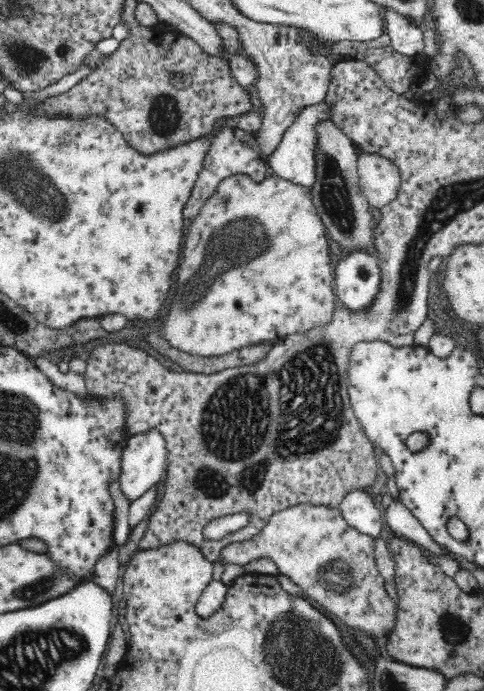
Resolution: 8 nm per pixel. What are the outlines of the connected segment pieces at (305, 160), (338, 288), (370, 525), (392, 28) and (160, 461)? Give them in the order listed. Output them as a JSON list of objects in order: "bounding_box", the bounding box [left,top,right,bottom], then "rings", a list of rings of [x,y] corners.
[{"bounding_box":[267,102,328,187],"rings":[[[323,102],[317,105],[307,105],[293,123],[286,129],[280,138],[278,146],[267,158],[267,170],[269,176],[287,180],[304,187],[311,187],[316,172],[315,148],[314,148],[314,122],[318,118],[327,118],[328,109]]]},{"bounding_box":[334,249,380,310],"rings":[[[364,249],[349,251],[334,268],[334,289],[345,306],[352,310],[368,306],[380,286],[380,267],[376,254]]]},{"bounding_box":[338,489,385,540],"rings":[[[360,489],[346,495],[338,510],[348,527],[374,540],[382,536],[385,517],[382,518],[372,498]]]},{"bounding_box":[388,10,424,57],"rings":[[[388,10],[389,36],[392,47],[400,54],[414,57],[424,52],[424,29],[412,18]]]},{"bounding_box":[121,426,169,502],"rings":[[[154,426],[132,435],[123,454],[121,489],[132,502],[145,494],[169,465],[169,450],[164,433]]]}]

